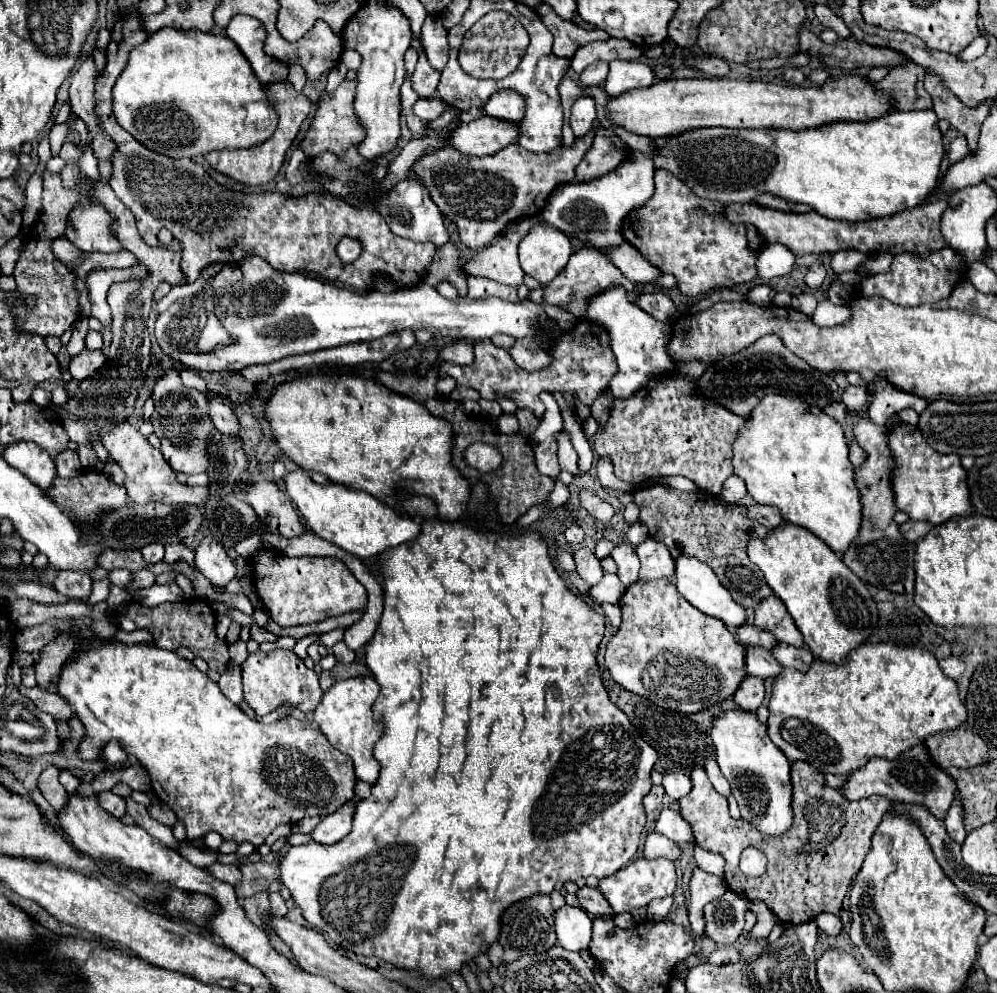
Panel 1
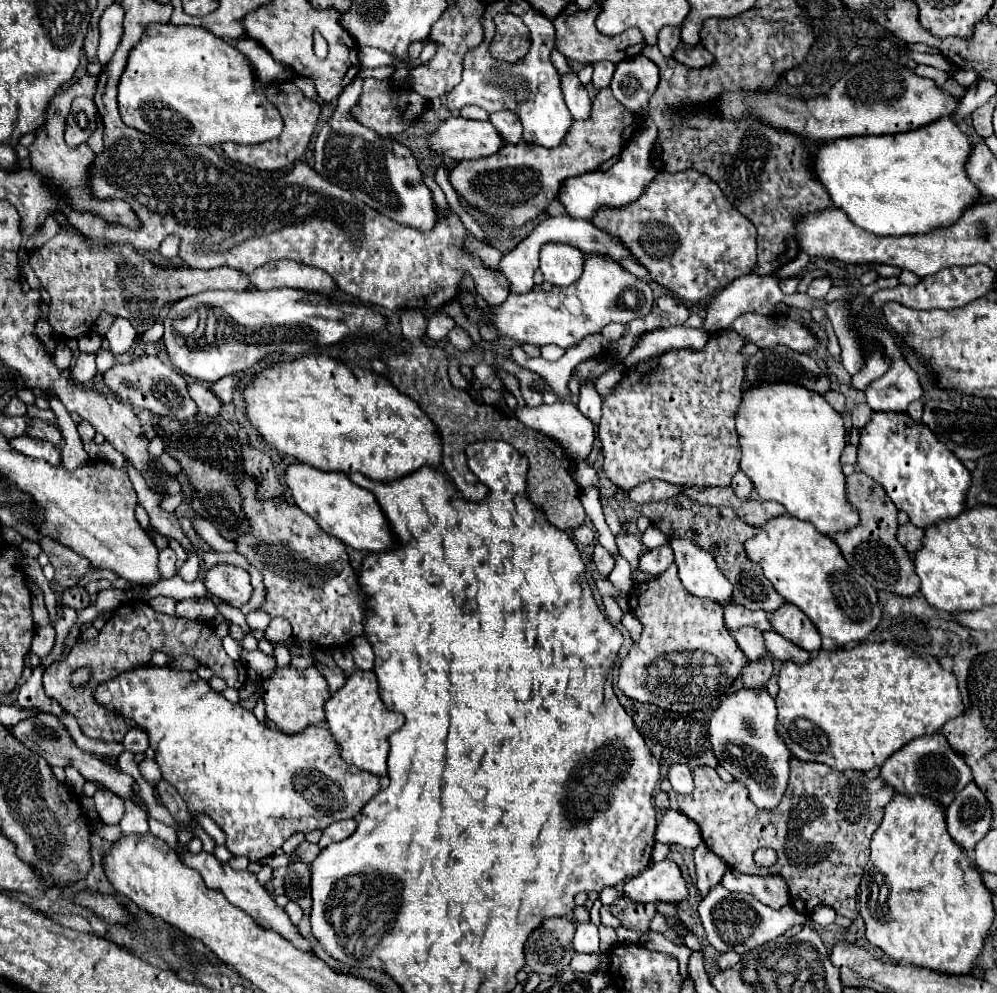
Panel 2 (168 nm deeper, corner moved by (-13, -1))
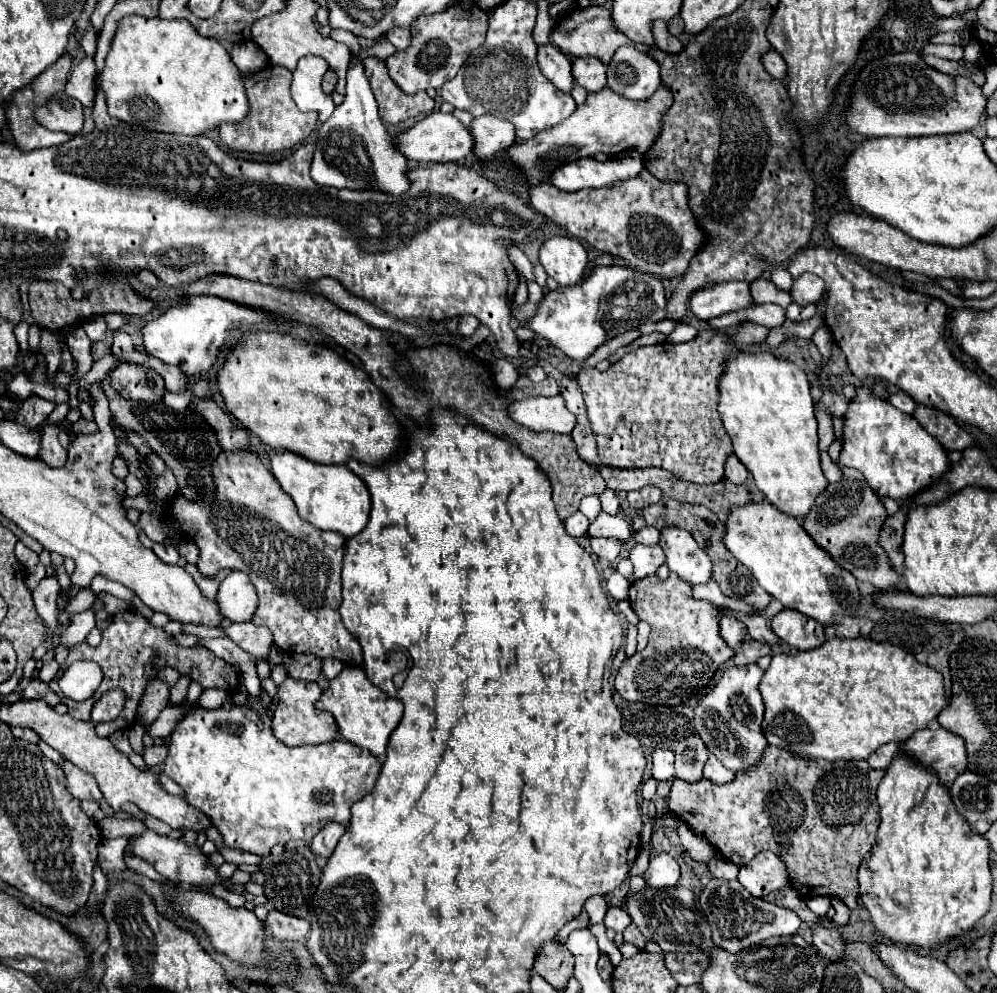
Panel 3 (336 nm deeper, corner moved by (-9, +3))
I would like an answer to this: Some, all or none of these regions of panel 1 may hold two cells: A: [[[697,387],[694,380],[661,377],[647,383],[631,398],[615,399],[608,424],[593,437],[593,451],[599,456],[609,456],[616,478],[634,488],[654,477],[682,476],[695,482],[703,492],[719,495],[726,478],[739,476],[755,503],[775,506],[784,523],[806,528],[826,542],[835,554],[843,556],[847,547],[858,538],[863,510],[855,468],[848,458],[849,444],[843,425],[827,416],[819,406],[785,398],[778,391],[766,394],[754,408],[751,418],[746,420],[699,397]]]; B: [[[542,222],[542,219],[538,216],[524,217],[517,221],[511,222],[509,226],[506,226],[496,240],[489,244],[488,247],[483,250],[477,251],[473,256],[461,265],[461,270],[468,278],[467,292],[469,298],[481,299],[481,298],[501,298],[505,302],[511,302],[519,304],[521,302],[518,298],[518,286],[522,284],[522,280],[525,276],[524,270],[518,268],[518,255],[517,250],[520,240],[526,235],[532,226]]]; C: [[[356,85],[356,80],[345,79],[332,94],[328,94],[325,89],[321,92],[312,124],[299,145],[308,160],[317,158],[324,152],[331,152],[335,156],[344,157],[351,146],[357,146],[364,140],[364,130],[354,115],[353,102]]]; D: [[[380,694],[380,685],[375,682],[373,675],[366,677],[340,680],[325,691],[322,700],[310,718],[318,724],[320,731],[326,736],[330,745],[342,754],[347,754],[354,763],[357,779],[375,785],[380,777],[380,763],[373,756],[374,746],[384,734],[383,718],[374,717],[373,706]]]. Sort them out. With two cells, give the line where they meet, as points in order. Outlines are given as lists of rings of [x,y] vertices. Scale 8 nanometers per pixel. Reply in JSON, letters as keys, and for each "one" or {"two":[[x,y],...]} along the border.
{"A":{"two":[[746,420],[732,445],[733,474]]},"B":{"two":[[467,277],[469,275],[484,276],[516,287]]},"C":"one","D":"one"}

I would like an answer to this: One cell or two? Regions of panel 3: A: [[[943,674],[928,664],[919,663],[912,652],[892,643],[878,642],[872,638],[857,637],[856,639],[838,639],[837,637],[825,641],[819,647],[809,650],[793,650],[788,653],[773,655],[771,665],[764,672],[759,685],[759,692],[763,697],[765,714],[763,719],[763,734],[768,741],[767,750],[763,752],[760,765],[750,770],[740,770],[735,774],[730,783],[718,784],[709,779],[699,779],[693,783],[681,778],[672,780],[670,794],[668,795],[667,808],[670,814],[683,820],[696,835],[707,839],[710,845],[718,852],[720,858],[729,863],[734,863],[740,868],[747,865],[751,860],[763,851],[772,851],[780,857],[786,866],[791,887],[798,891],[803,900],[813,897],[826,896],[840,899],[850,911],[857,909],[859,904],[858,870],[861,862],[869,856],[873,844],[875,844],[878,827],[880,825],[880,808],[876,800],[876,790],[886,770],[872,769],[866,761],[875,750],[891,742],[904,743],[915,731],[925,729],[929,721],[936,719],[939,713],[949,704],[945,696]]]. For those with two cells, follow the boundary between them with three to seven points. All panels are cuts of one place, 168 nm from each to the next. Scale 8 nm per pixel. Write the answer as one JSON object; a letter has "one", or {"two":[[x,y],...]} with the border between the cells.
{"A":{"two":[[768,746],[774,745],[785,748],[808,759],[865,760]]}}

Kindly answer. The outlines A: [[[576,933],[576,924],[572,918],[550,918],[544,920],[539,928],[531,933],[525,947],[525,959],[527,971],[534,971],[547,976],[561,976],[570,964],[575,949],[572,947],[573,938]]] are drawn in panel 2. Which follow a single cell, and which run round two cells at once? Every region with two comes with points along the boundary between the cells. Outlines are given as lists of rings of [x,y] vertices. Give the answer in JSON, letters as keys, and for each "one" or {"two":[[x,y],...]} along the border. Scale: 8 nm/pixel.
{"A":"one"}

